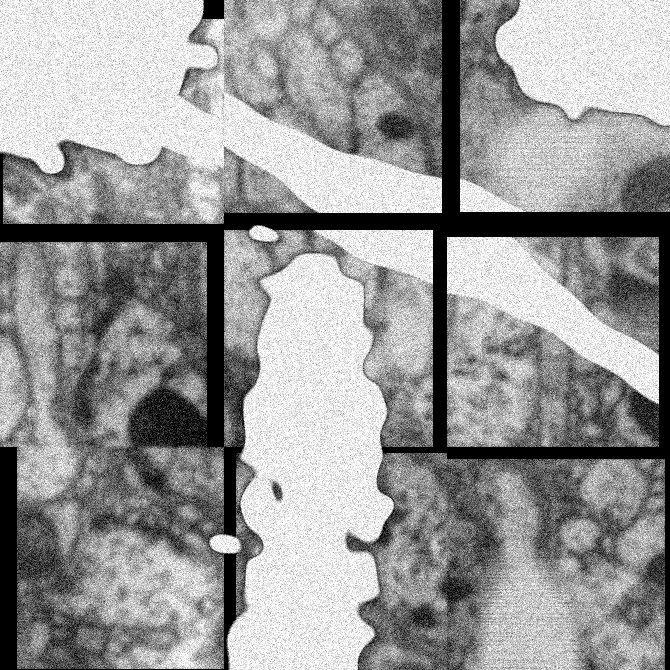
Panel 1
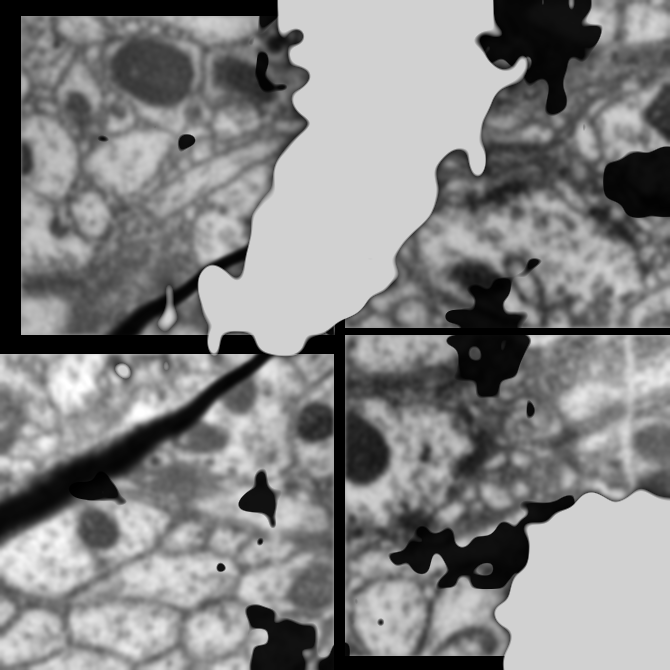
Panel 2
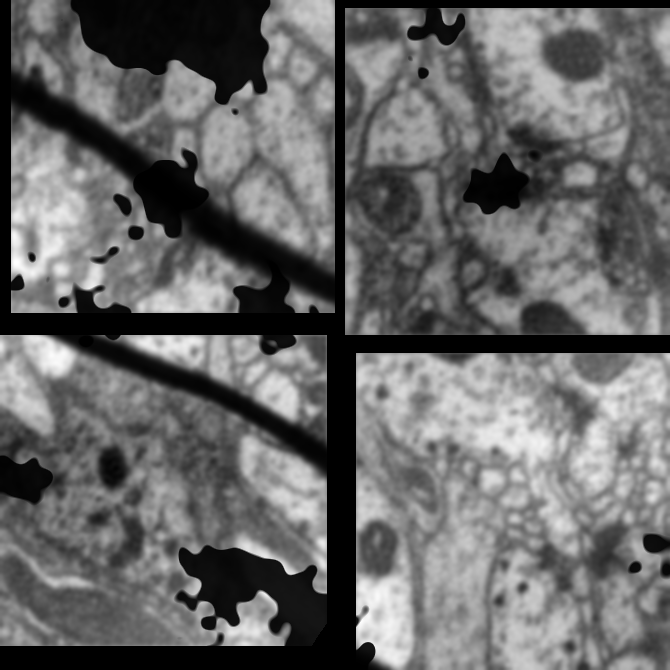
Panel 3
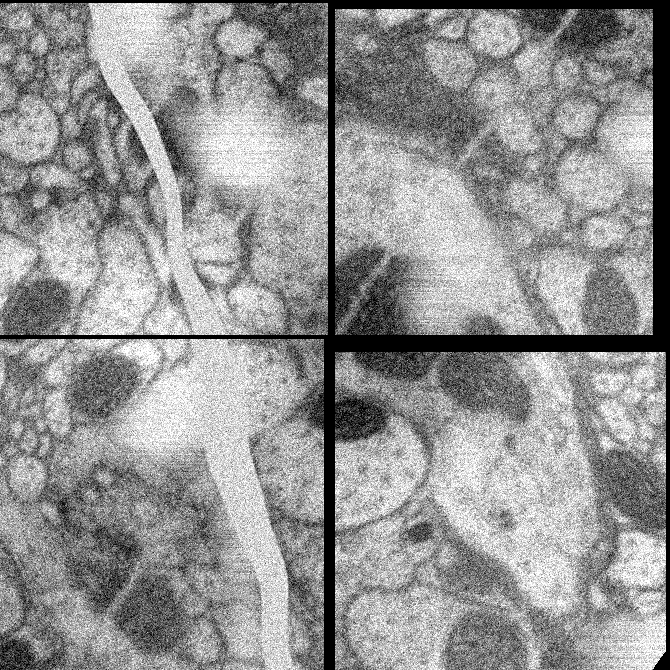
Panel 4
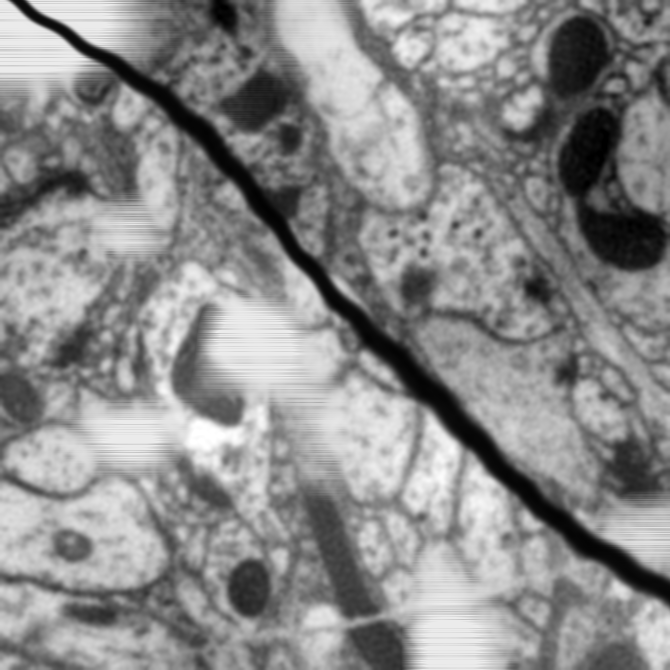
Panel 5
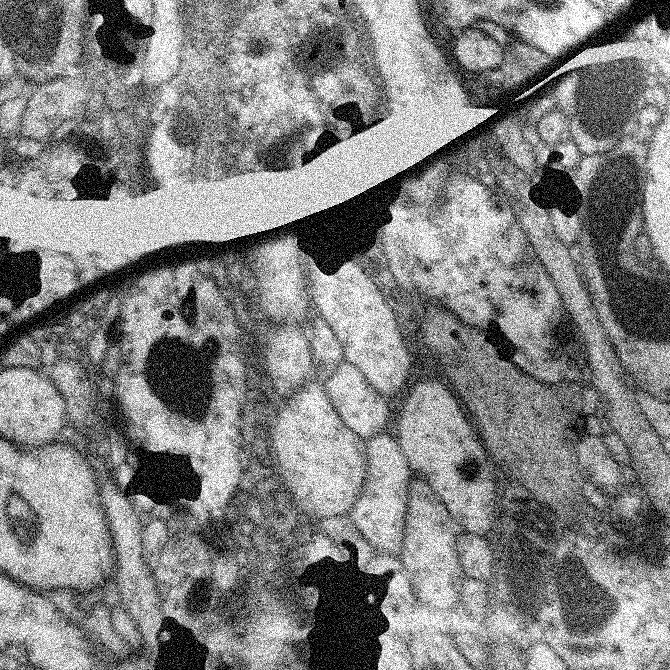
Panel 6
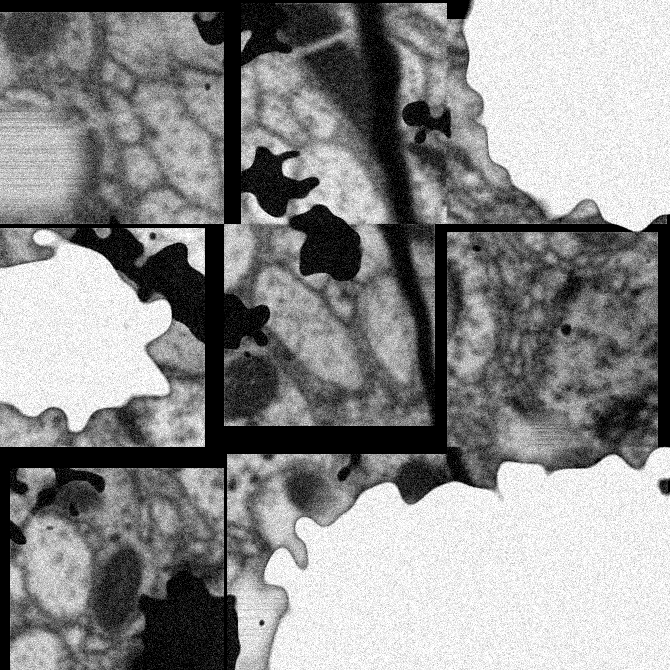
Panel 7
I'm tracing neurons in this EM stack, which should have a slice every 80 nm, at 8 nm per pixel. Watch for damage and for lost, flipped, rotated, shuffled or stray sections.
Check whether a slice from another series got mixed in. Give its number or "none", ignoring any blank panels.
4

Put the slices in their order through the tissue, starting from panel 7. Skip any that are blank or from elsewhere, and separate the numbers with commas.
7, 5, 6, 1, 2, 3

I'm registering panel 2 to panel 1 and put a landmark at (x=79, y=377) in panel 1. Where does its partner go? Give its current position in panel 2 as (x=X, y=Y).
(x=447, y=511)

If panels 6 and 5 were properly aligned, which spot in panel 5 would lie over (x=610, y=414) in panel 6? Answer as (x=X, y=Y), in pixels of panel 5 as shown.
(x=600, y=352)

